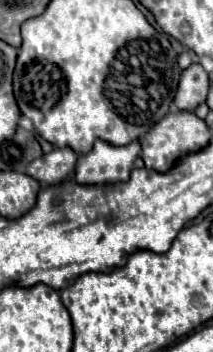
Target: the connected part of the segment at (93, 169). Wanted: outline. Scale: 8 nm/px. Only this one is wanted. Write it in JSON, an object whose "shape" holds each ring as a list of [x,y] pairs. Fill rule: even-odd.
{"shape":[[[101,139],[95,141],[91,153],[81,155],[75,167],[77,183],[121,183],[129,179],[135,157],[139,155],[139,143],[133,141],[125,147],[113,147]]]}

